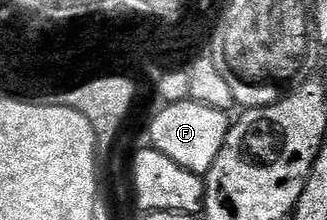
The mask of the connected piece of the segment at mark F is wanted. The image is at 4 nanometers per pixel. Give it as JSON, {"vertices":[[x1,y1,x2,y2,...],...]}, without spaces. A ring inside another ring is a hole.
{"vertices":[[193,100,163,105,163,110,150,122,150,142,153,149,164,152,168,160,176,160,180,168,188,168,194,174,205,175,212,168,216,156,220,156,220,148,224,148,224,140,232,125,232,118,225,110,208,108,208,104,200,104]]}

